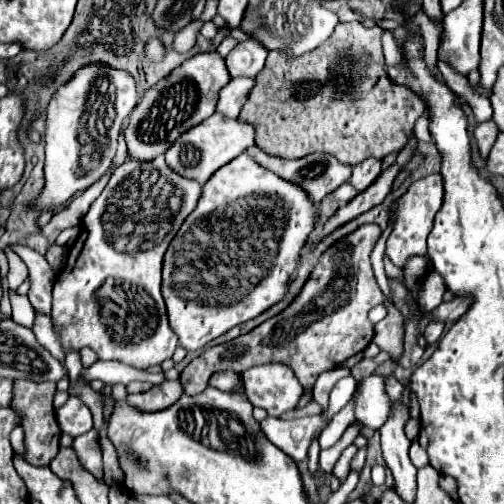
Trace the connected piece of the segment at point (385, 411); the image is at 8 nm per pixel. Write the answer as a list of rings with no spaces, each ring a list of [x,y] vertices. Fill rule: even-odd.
[[[367,376],[355,394],[355,418],[365,426],[383,426],[391,414],[391,400],[383,390],[383,376]]]

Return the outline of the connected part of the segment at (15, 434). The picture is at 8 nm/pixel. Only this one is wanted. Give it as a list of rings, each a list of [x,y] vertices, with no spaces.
[[[17,426],[17,428],[11,432],[11,446],[13,446],[15,454],[25,456],[25,442],[23,442],[23,428],[21,428],[21,426]]]

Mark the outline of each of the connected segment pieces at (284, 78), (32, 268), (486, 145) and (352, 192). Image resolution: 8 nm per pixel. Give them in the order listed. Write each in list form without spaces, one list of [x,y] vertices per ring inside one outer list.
[[[361,22],[339,24],[335,32],[315,52],[305,52],[299,58],[283,56],[271,50],[265,68],[257,74],[255,88],[247,98],[239,120],[255,126],[255,142],[267,154],[281,158],[303,158],[313,152],[329,152],[343,164],[359,164],[367,158],[383,160],[391,152],[399,152],[413,136],[415,122],[423,116],[423,102],[403,86],[389,80],[381,48],[383,28],[365,28]]]
[[[15,246],[15,252],[23,258],[23,262],[29,268],[31,286],[29,286],[27,298],[33,310],[45,312],[49,316],[51,314],[51,288],[53,288],[53,278],[55,278],[53,268],[41,254],[37,254],[35,250],[27,246]]]
[[[487,120],[487,122],[483,122],[483,124],[477,124],[477,128],[475,128],[475,138],[477,138],[479,152],[481,152],[483,158],[489,156],[489,150],[491,150],[491,146],[495,144],[497,134],[499,134],[499,128],[497,128],[497,124],[495,124],[493,120]]]
[[[347,182],[347,184],[341,184],[333,194],[331,194],[331,198],[335,198],[335,200],[339,200],[341,204],[347,204],[349,200],[353,200],[355,196],[357,196],[359,192]]]

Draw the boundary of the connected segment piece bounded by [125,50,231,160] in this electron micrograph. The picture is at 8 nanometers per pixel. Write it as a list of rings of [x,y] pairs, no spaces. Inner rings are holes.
[[[217,50],[203,52],[197,56],[191,56],[185,60],[179,68],[175,68],[167,78],[163,78],[159,84],[149,88],[141,102],[133,108],[129,116],[129,124],[125,130],[125,140],[129,154],[137,160],[153,160],[159,154],[165,154],[165,150],[189,128],[203,122],[215,112],[219,90],[231,80],[225,60],[219,56]]]

